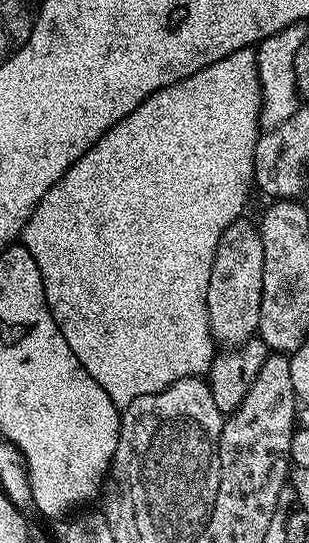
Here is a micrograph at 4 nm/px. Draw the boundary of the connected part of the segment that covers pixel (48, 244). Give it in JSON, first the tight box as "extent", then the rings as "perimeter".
{"extent":[22,47,262,409],"perimeter":[[[243,47],[238,53],[230,53],[230,57],[222,57],[222,61],[214,61],[214,65],[206,65],[206,69],[198,69],[190,77],[170,85],[166,89],[158,89],[134,113],[122,117],[118,125],[114,125],[94,146],[70,169],[57,183],[38,201],[34,213],[30,213],[30,221],[26,221],[22,245],[30,249],[30,257],[38,261],[38,273],[42,273],[42,285],[46,293],[46,301],[62,337],[66,337],[66,345],[74,349],[74,357],[102,385],[106,397],[114,401],[117,409],[123,409],[143,395],[158,393],[170,385],[183,379],[194,379],[207,376],[208,368],[214,358],[214,340],[210,329],[210,317],[206,309],[206,289],[210,285],[210,269],[214,265],[214,253],[218,249],[218,241],[222,233],[226,233],[226,225],[241,218],[244,206],[248,203],[248,194],[253,194],[254,180],[254,145],[257,137],[262,134],[260,126],[260,74],[258,61],[253,48]]]}

